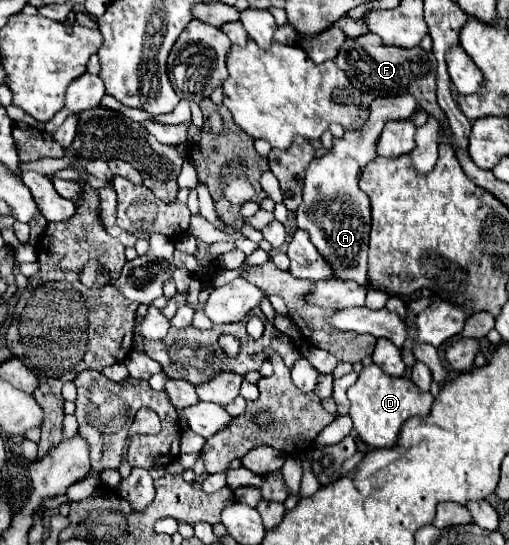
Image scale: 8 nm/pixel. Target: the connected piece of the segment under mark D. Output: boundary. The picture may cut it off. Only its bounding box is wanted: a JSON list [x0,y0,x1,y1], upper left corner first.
[347,366,431,448]

